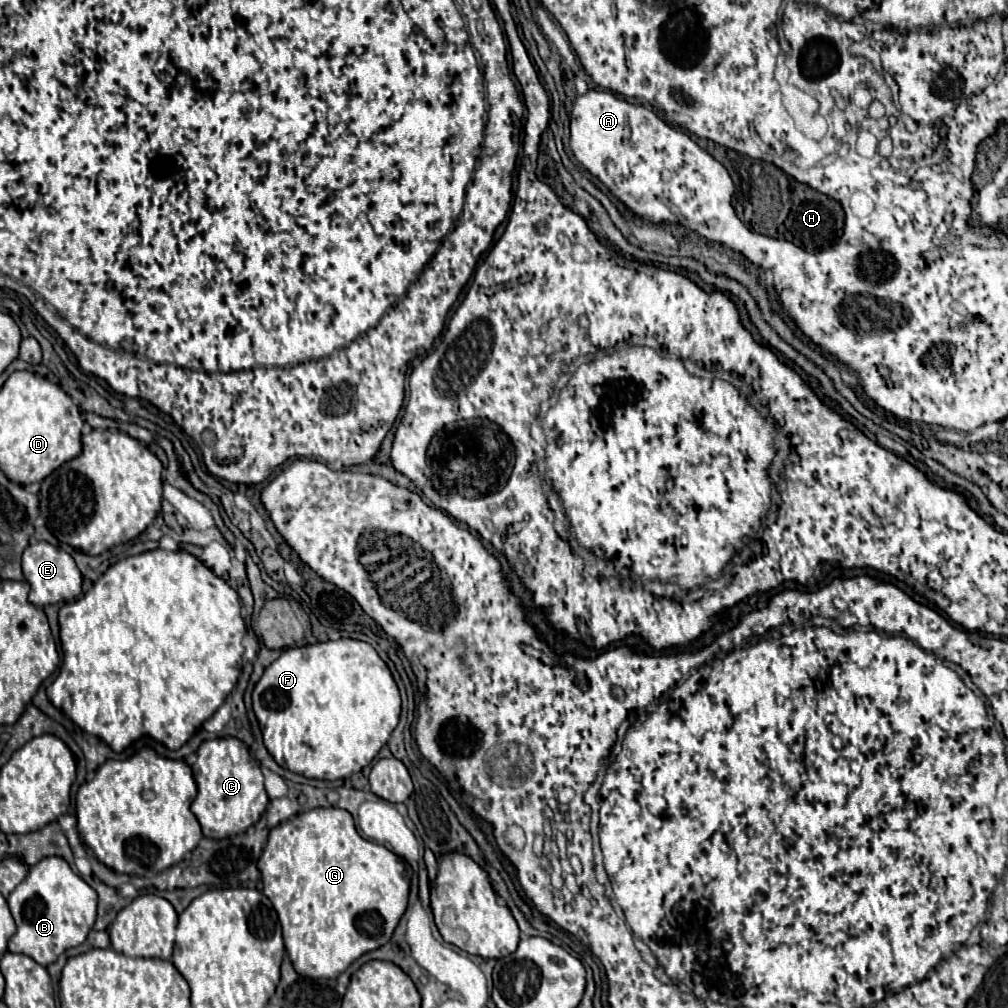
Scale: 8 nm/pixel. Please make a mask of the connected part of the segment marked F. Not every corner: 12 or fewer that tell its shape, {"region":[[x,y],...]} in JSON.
{"region":[[363,641],[285,649],[253,689],[271,757],[347,779],[399,723]]}

